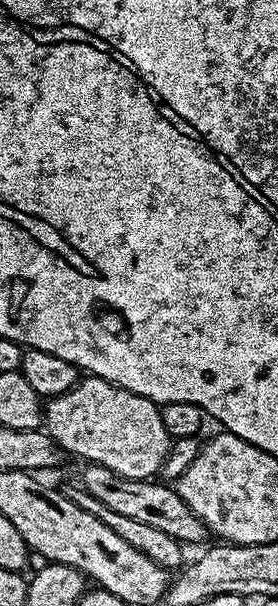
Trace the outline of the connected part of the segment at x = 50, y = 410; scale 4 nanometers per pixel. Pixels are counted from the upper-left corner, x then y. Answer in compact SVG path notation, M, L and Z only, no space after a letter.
M85 377L78 382L77 386L72 387L67 393L56 395L54 399L48 400L43 407L43 427L44 430L52 437L61 448L62 452L78 455L79 458L85 459L86 464L98 463L107 469L111 469L115 473L119 473L124 479L153 479L160 472L161 467L165 463L165 458L169 452L170 438L166 427L163 426L163 417L161 416L161 408L158 404L151 402L147 397L139 397L139 393L131 393L127 389L117 387L113 383L107 382L105 379L96 377Z

